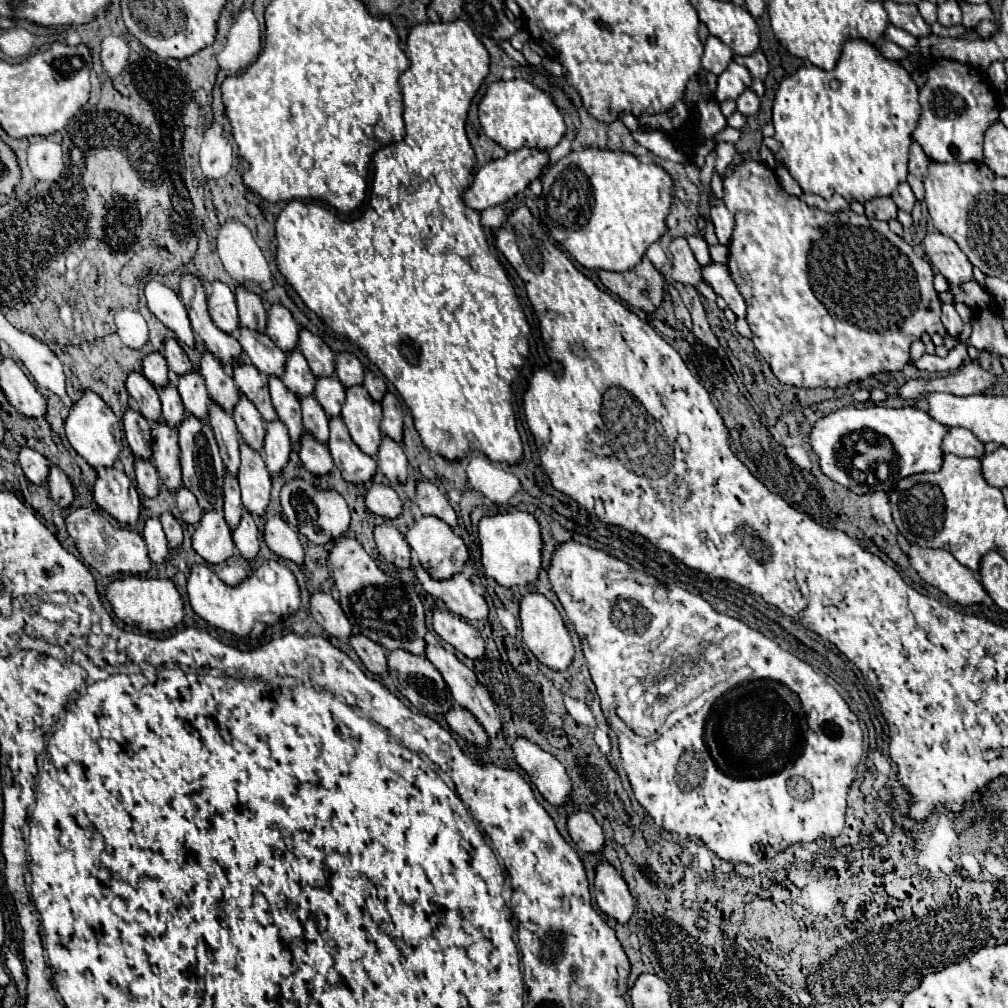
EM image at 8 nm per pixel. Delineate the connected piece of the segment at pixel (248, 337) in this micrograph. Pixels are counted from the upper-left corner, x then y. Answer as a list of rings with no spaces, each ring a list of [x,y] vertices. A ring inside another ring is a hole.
[[[241,328],[239,344],[243,346],[245,354],[253,362],[253,366],[267,376],[283,376],[285,372],[285,352],[281,352],[267,334],[253,332],[249,328]]]

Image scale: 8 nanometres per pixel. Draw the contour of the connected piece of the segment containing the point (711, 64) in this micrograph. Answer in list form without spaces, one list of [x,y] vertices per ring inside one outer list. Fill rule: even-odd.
[[[709,36],[707,42],[705,42],[705,54],[703,54],[703,70],[707,72],[713,72],[713,74],[721,74],[729,60],[733,60],[733,50],[721,42],[719,38],[715,36]]]

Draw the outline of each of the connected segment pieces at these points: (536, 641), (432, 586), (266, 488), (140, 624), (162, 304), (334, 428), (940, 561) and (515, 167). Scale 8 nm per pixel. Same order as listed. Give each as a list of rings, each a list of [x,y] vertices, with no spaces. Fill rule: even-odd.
[[[537,592],[525,594],[519,606],[521,606],[521,632],[523,632],[523,642],[527,644],[527,648],[533,652],[533,656],[541,664],[549,666],[551,670],[567,670],[573,662],[575,650],[557,608],[543,594],[537,594]]]
[[[421,566],[417,568],[417,578],[425,592],[429,592],[437,602],[443,602],[445,608],[465,620],[483,620],[489,614],[487,602],[483,596],[475,594],[473,584],[457,574],[451,580],[433,580]]]
[[[241,442],[241,466],[237,480],[241,486],[241,498],[245,510],[251,516],[263,516],[269,504],[271,476],[265,468],[263,456],[251,450],[245,442]]]
[[[127,576],[117,578],[107,584],[105,598],[111,604],[115,616],[123,620],[127,626],[135,626],[143,632],[165,632],[175,628],[183,620],[183,600],[171,580],[161,578],[139,578]]]
[[[151,280],[145,286],[145,296],[147,296],[149,310],[155,314],[155,318],[161,320],[169,330],[173,330],[175,336],[183,344],[193,348],[195,336],[193,336],[193,330],[191,330],[191,324],[189,324],[185,304],[179,300],[179,296],[157,280]]]
[[[331,418],[331,438],[329,438],[329,452],[333,456],[335,466],[339,468],[341,476],[349,484],[367,484],[373,480],[377,472],[377,462],[363,454],[357,444],[353,444],[349,430],[345,428],[341,418]]]
[[[911,546],[909,560],[925,582],[939,588],[961,606],[981,604],[987,596],[979,578],[969,568],[959,564],[955,556],[947,550]]]
[[[521,148],[521,150],[509,152],[503,160],[491,160],[475,172],[473,184],[463,194],[463,202],[465,202],[465,206],[469,206],[477,212],[497,206],[497,204],[505,204],[515,194],[519,194],[523,188],[527,188],[527,184],[531,180],[539,178],[545,164],[547,164],[547,154],[541,150],[531,150],[531,148]]]

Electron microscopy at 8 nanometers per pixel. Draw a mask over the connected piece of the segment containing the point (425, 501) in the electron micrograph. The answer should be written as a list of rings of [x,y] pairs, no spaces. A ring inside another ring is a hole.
[[[417,482],[417,498],[415,498],[423,516],[437,516],[451,528],[457,526],[457,516],[441,490],[431,482]]]

